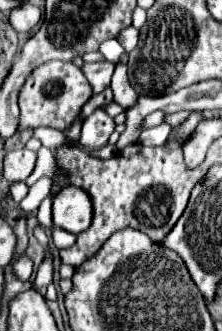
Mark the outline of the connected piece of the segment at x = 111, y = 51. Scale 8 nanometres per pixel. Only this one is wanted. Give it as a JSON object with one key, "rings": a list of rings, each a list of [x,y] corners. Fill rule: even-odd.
{"rings":[[[110,38],[110,40],[102,42],[100,52],[104,54],[104,58],[106,58],[108,62],[118,62],[118,58],[120,58],[122,52],[124,52],[124,48],[122,48],[122,44],[120,44],[116,38]]]}

